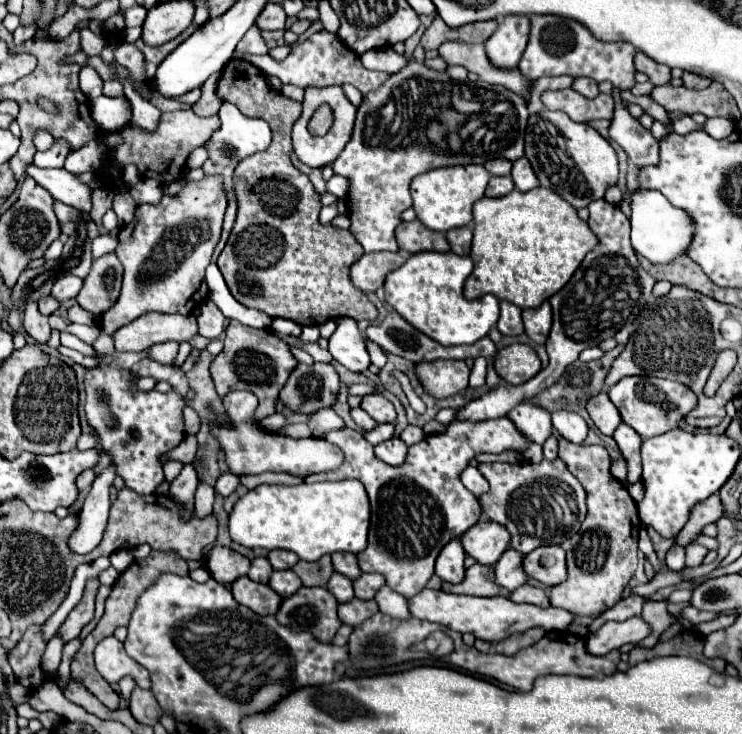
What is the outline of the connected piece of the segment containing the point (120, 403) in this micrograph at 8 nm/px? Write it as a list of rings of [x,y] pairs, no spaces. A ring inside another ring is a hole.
[[[96,366],[86,374],[86,416],[88,424],[98,432],[102,448],[112,456],[118,466],[118,476],[124,478],[126,486],[138,494],[154,494],[164,482],[160,456],[172,450],[184,438],[182,408],[184,400],[178,392],[160,394],[150,392],[128,392],[130,380],[136,374],[120,370],[116,366]],[[106,418],[110,418],[110,432],[106,432]]]

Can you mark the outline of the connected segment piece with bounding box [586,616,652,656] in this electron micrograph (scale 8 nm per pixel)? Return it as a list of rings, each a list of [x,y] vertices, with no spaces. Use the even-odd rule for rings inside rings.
[[[632,616],[624,622],[606,622],[598,632],[586,636],[586,648],[594,656],[604,656],[628,642],[640,642],[652,634],[650,624],[642,616]]]

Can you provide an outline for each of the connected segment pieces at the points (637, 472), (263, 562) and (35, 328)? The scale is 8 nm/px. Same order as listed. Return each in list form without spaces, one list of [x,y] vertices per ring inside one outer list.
[[[620,424],[612,436],[622,452],[622,456],[626,458],[627,477],[626,484],[632,484],[636,480],[641,480],[642,463],[640,456],[640,448],[642,446],[642,438],[638,436],[638,432],[634,432],[634,428]]]
[[[254,558],[252,560],[252,568],[248,572],[248,576],[254,580],[254,582],[260,582],[260,584],[268,584],[270,580],[270,574],[274,572],[274,568],[270,566],[268,558]]]
[[[28,302],[28,308],[24,310],[24,328],[36,342],[48,342],[50,338],[48,318],[38,312],[36,302]]]

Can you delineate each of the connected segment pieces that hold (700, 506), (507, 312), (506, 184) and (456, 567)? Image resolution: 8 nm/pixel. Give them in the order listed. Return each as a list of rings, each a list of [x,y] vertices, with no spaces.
[[[718,494],[706,498],[704,502],[698,502],[690,512],[690,518],[688,518],[684,530],[676,536],[676,544],[680,544],[680,546],[690,544],[706,524],[716,522],[720,516],[722,516],[722,502],[720,502]]]
[[[504,300],[500,302],[500,320],[498,320],[498,330],[504,334],[504,336],[520,336],[524,332],[524,326],[522,326],[522,318],[520,318],[522,310]]]
[[[500,176],[500,178],[490,178],[490,184],[486,188],[486,196],[490,198],[498,198],[498,196],[506,196],[514,190],[514,180],[510,176]]]
[[[460,538],[450,540],[436,558],[436,574],[446,582],[460,582],[464,578],[464,556]]]

